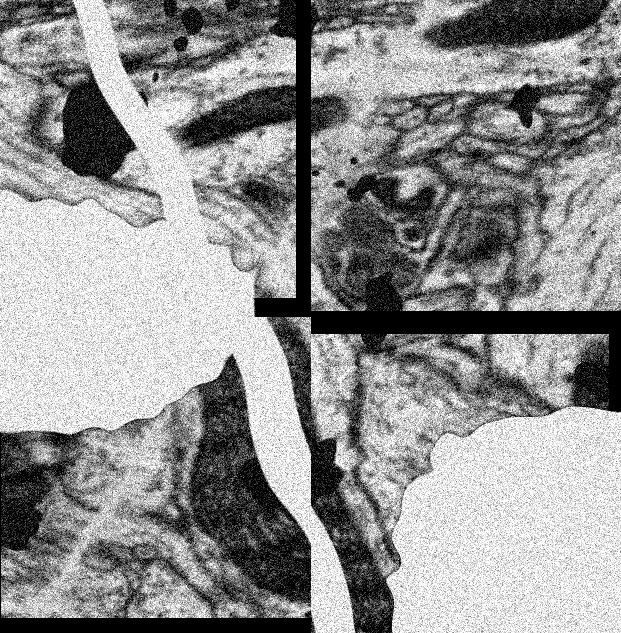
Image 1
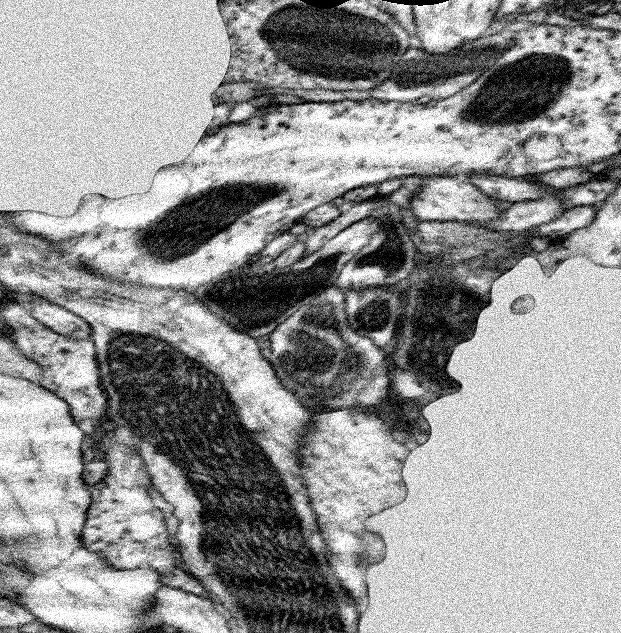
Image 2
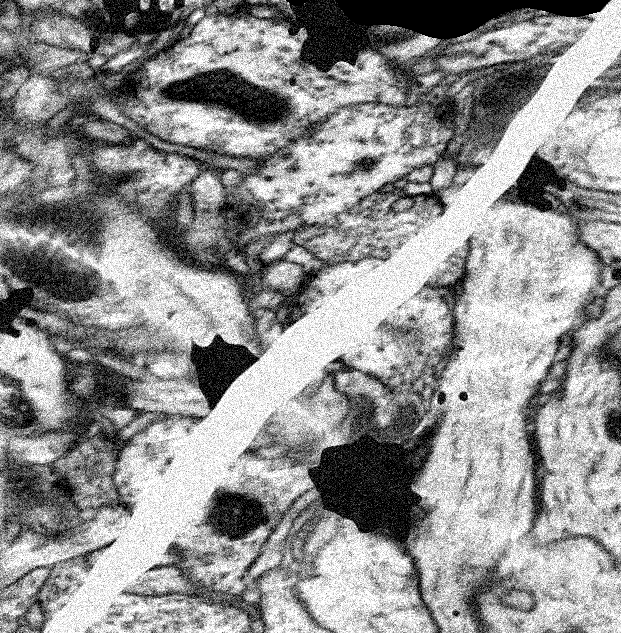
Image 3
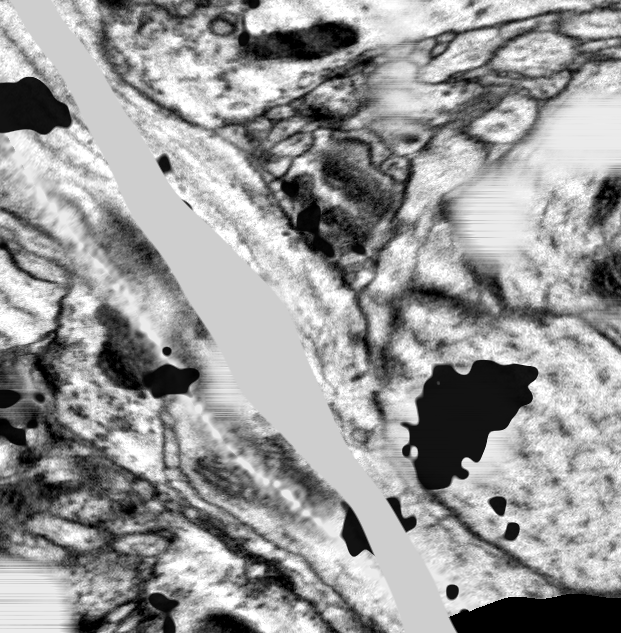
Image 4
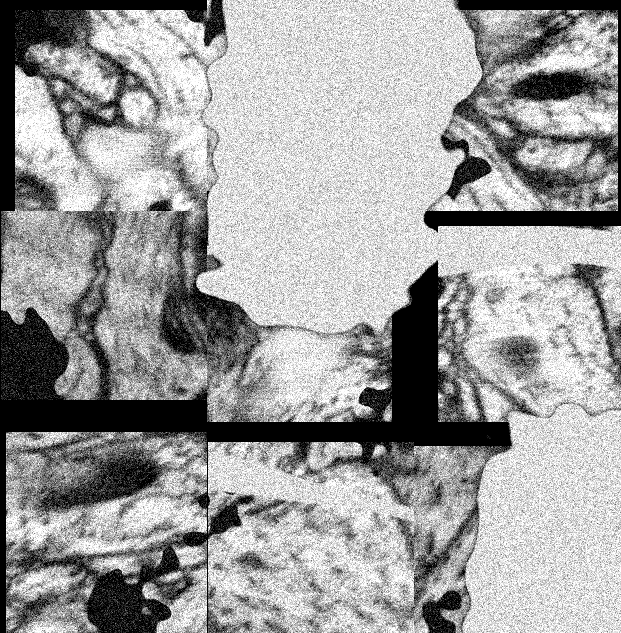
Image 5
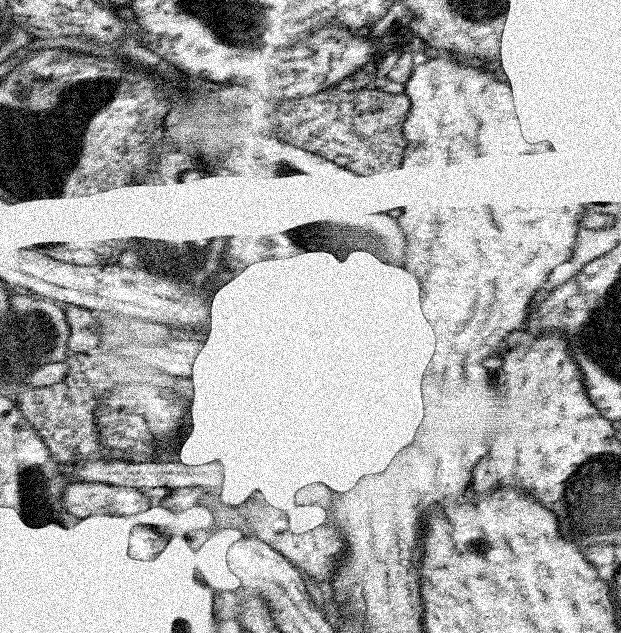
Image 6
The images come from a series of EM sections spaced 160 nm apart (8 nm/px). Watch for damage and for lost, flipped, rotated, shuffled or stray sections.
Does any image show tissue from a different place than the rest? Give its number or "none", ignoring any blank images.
none

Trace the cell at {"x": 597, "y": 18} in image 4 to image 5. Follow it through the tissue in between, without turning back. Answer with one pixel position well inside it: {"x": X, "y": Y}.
{"x": 184, "y": 555}

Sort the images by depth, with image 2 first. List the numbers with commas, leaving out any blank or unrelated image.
2, 1, 4, 5, 3, 6

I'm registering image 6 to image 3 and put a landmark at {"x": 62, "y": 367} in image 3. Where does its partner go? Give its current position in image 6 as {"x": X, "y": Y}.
{"x": 32, "y": 307}

